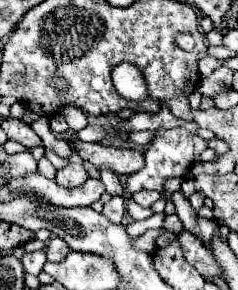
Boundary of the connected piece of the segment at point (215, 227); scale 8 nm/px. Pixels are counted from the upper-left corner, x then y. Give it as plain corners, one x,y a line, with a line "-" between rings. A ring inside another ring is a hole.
199,218
198,225
200,230
198,239
203,245
210,245
214,233
219,230
220,225
216,221
206,218

